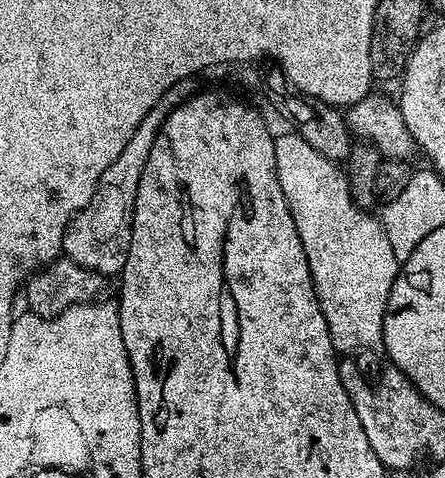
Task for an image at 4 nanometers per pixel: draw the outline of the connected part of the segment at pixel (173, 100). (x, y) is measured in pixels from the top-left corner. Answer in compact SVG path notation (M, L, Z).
M182 82L175 85L162 97L145 118L137 126L125 149L121 151L117 160L110 164L109 168L102 173L101 180L86 208L79 210L66 228L63 237L64 255L75 263L87 269L94 270L104 277L120 275L128 260L129 244L132 243L132 216L135 207L137 184L144 172L145 160L148 159L149 151L153 148L153 140L161 124L167 118L170 110L175 109L180 103L187 100L191 94L188 83Z

